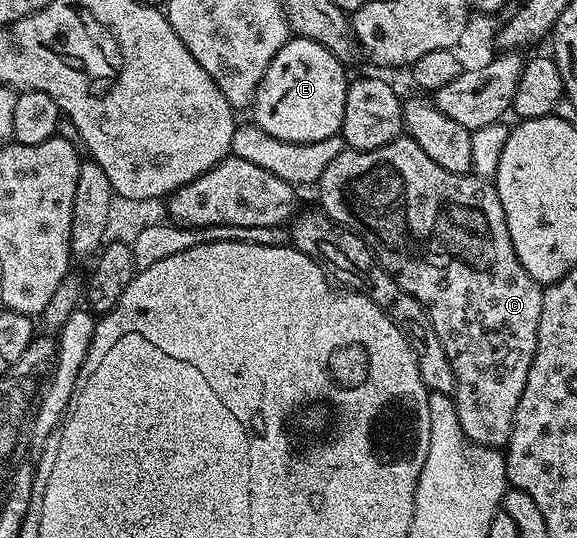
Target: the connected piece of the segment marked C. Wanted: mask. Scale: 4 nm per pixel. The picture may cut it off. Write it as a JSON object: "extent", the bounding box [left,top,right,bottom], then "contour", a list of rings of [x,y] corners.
{"extent":[317,134,544,449],"contour":[[[403,134],[398,139],[390,141],[387,145],[373,150],[365,150],[348,147],[341,154],[337,154],[337,158],[333,158],[333,162],[329,162],[329,166],[325,166],[325,174],[321,174],[321,178],[317,181],[317,189],[319,188],[319,200],[322,211],[326,212],[330,220],[335,220],[341,226],[345,226],[350,232],[356,232],[363,241],[371,247],[375,254],[379,265],[385,269],[390,276],[395,279],[397,286],[401,286],[401,290],[405,290],[409,294],[413,294],[413,298],[417,298],[417,302],[423,304],[423,309],[429,314],[429,322],[433,322],[433,330],[437,330],[437,338],[441,338],[441,346],[445,346],[445,358],[449,358],[449,366],[453,366],[453,378],[455,379],[455,391],[453,399],[455,402],[455,413],[459,419],[459,425],[463,433],[473,441],[474,444],[480,444],[486,448],[502,449],[509,442],[511,437],[511,427],[513,426],[513,418],[517,414],[517,402],[521,402],[521,394],[525,390],[525,378],[529,378],[529,366],[533,366],[533,354],[537,350],[537,326],[541,322],[541,302],[543,301],[544,285],[539,284],[529,274],[529,270],[525,270],[525,266],[521,266],[521,262],[517,258],[517,250],[513,250],[513,238],[509,238],[509,226],[505,222],[505,210],[501,210],[501,198],[497,194],[494,183],[490,180],[480,180],[474,174],[462,176],[461,174],[453,174],[449,170],[441,170],[441,166],[437,166],[437,162],[433,162],[433,158],[429,158],[429,154],[425,154],[425,150],[421,150],[421,146],[417,146],[417,142],[413,142],[411,137]]]}

